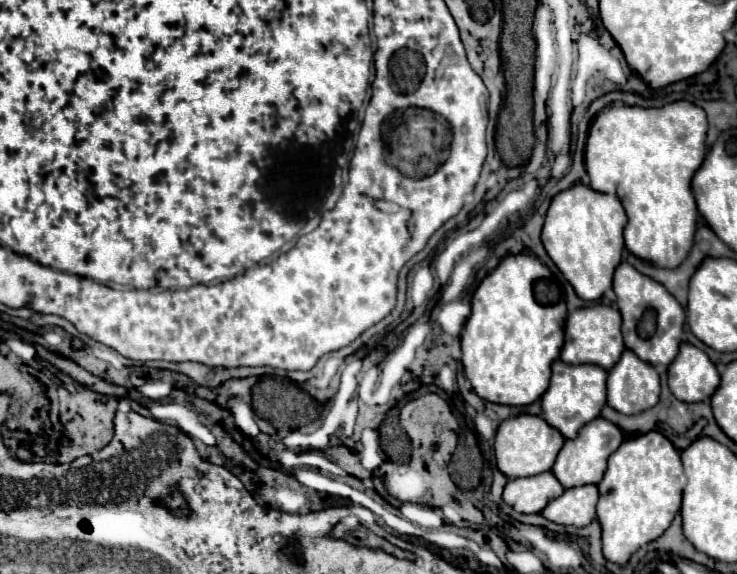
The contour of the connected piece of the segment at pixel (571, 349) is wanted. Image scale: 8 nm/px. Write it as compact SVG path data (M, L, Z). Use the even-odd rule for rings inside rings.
M596 304L576 308L572 314L568 314L566 320L566 338L560 358L568 360L568 364L600 364L604 370L612 368L612 364L616 364L620 358L620 352L624 352L620 322L620 312L614 306Z

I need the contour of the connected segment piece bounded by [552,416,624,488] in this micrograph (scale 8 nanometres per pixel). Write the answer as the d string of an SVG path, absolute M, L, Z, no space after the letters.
M598 416L592 422L588 422L584 428L580 428L578 436L572 440L566 440L554 466L552 472L560 480L564 488L574 488L574 486L584 486L584 484L598 484L606 472L606 460L608 456L622 444L624 434L622 430L612 424L610 420Z

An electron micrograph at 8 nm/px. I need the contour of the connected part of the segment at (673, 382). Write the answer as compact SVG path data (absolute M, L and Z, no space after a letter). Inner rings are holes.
M682 342L680 352L668 368L670 392L682 402L702 402L718 388L720 376L712 360L696 346Z

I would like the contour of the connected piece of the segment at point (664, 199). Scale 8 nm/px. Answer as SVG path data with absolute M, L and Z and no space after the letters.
M676 100L662 108L642 108L618 102L602 112L590 126L584 154L590 186L598 192L618 194L628 214L628 224L624 228L626 248L638 258L644 256L644 260L652 260L652 264L660 264L662 268L676 268L688 254L688 248L692 248L698 210L690 192L690 180L706 156L706 130L708 122L704 110L686 100Z

